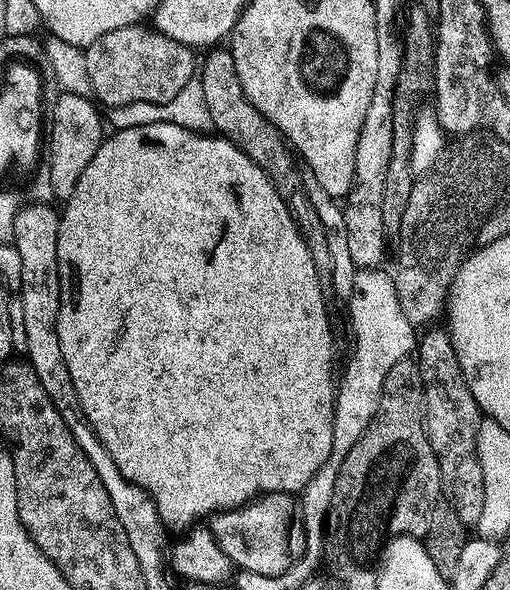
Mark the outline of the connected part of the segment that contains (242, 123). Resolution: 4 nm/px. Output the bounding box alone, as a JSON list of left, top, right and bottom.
[199,49,328,265]

